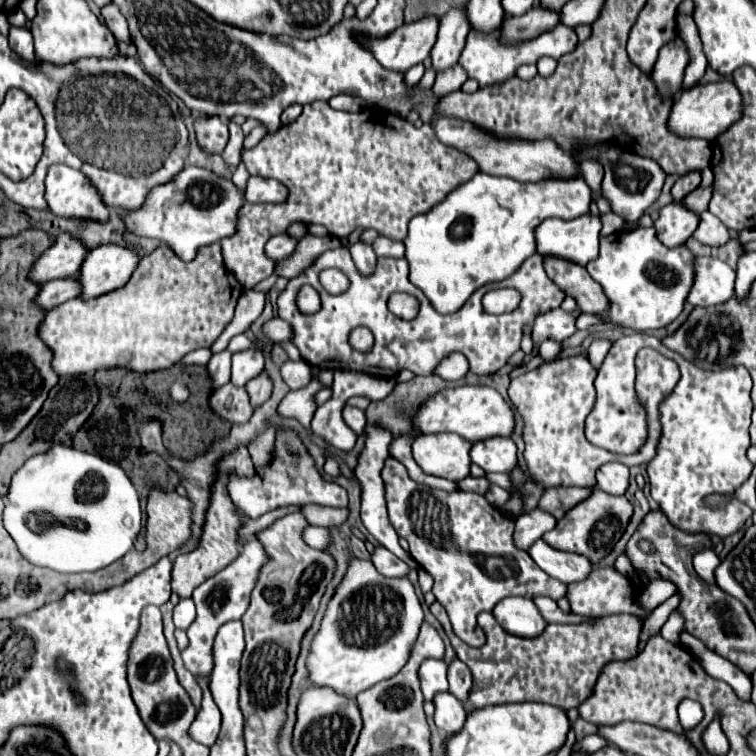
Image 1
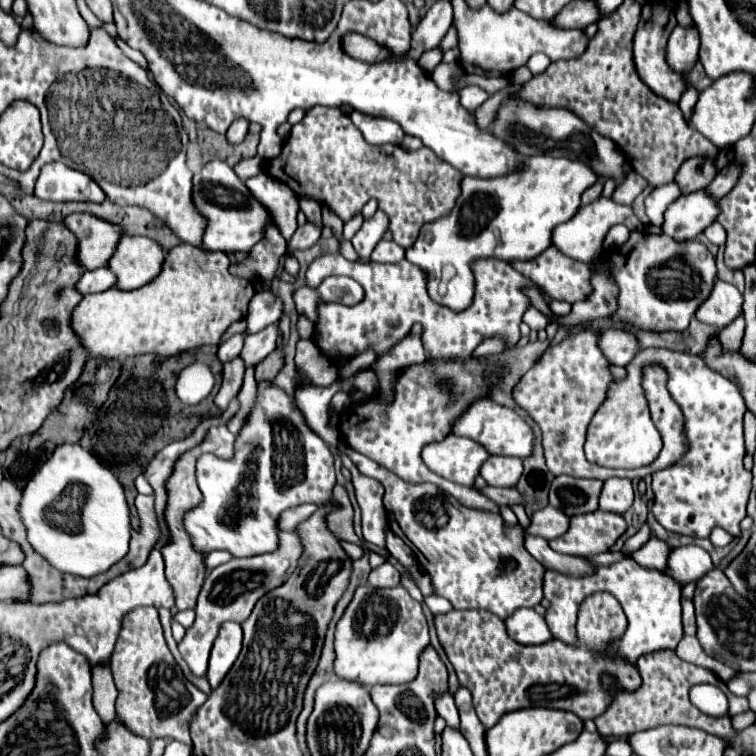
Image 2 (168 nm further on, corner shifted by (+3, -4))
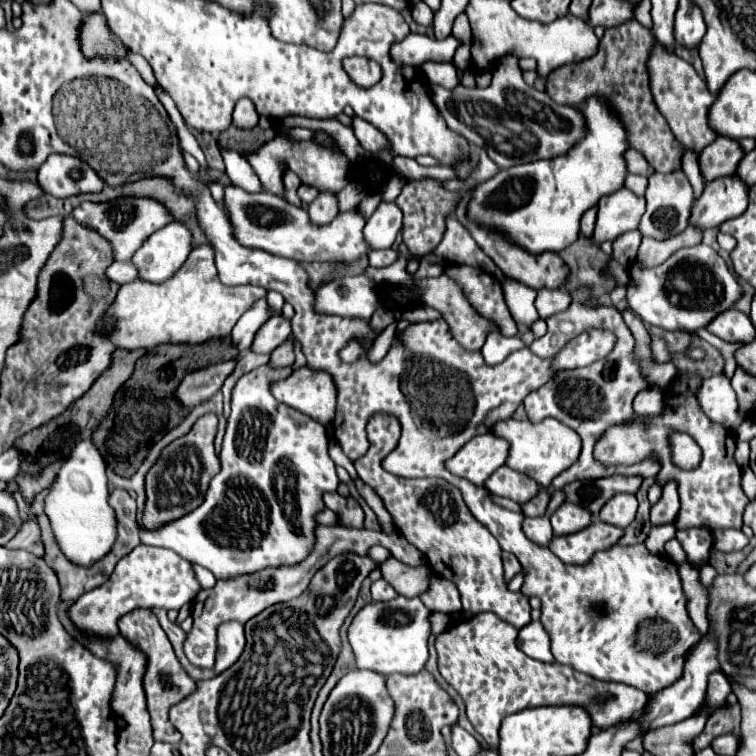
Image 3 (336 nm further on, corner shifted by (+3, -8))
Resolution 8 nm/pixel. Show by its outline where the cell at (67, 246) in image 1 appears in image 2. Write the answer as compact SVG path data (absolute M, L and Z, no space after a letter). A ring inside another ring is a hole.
M71 213L63 223L77 235L77 259L87 271L105 267L113 257L119 239L125 235L123 227L89 213Z

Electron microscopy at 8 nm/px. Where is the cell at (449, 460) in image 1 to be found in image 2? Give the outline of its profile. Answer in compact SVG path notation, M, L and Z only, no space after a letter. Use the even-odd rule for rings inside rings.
M449 435L441 443L427 445L421 455L431 471L459 485L473 485L481 465L489 457L483 445L459 435Z

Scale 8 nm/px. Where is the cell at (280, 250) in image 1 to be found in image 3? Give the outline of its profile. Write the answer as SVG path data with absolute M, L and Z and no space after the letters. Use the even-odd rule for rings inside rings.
M321 193L313 203L307 205L309 211L309 219L313 219L313 223L317 225L325 225L331 223L337 217L337 199L333 193Z

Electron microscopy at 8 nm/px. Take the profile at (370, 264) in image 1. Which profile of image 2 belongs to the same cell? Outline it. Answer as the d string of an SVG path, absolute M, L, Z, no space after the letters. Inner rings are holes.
M377 209L377 213L373 217L369 217L369 219L363 221L363 227L351 239L355 251L359 253L361 259L369 259L371 251L383 239L383 235L385 235L387 229L389 229L389 217L381 209Z

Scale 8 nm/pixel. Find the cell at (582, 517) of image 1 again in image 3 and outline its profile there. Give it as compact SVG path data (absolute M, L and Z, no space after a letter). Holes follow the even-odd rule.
M595 521L593 525L563 537L553 537L549 549L565 563L587 563L593 553L613 547L623 537L623 529Z

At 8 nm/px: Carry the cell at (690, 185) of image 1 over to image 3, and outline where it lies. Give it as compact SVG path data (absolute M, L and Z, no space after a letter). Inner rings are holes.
M717 137L699 155L699 171L703 181L707 183L709 179L717 179L717 175L733 175L741 157L743 151L735 139Z

